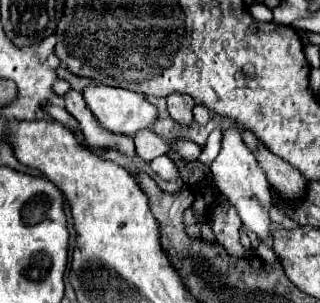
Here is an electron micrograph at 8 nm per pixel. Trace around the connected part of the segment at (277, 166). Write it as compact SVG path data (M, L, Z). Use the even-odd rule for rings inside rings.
M242 131L242 137L248 143L248 149L256 155L256 161L264 169L270 185L276 187L276 191L280 191L284 199L300 199L300 195L304 195L304 175L294 165L268 151L268 147L260 139L256 139L256 135Z

